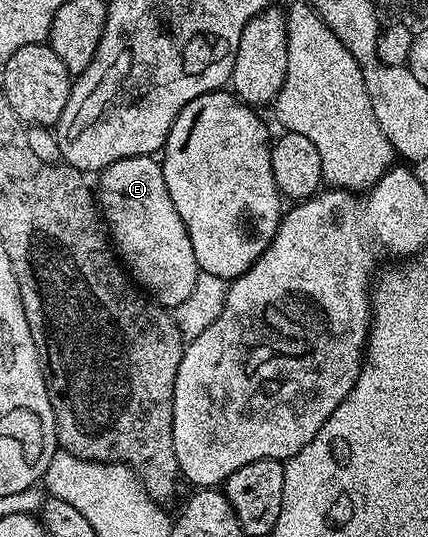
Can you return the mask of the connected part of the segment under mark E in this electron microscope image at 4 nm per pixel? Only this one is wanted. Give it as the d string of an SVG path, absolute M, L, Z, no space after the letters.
M151 155L121 159L102 170L97 180L97 204L102 220L130 276L168 311L185 303L201 270L197 255L193 255L193 243L189 243L189 231L185 231L177 207L169 199L162 164Z

